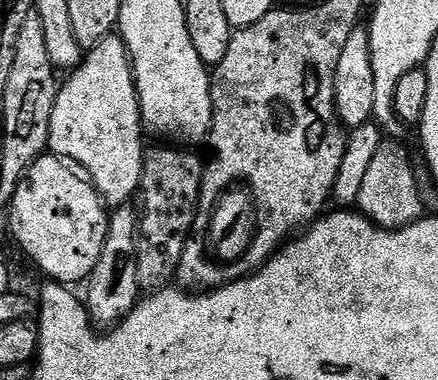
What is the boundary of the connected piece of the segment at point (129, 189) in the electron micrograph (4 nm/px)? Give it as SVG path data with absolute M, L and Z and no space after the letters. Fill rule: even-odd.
M110 36L99 44L88 47L77 69L66 78L69 79L60 83L55 108L51 112L48 149L76 164L82 171L89 170L85 172L106 203L113 208L122 206L140 191L141 169L145 163L146 152L146 147L141 146L141 109L137 99L137 85L133 79L133 63L129 61L125 41L119 36Z

